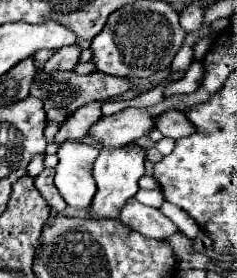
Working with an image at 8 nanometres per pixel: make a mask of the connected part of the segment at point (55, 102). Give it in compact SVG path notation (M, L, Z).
M37 71L33 83L31 83L31 95L41 99L45 105L47 121L61 125L69 115L73 115L79 107L93 103L93 101L105 101L117 95L123 95L131 89L137 89L129 79L125 77L113 77L101 71L89 73L89 75L77 75L75 71Z

